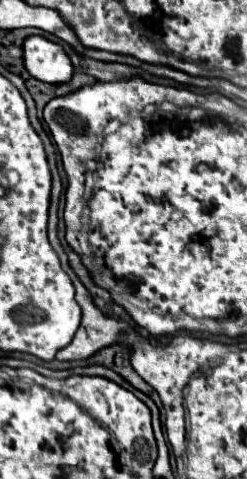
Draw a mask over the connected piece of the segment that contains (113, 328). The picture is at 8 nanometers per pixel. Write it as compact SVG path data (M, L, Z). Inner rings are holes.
M67 271L71 277L75 289L77 289L77 303L83 309L81 325L69 343L69 347L61 349L57 353L59 361L75 361L75 359L89 359L97 351L111 347L113 343L121 343L121 331L123 325L119 319L111 319L111 315L105 315L101 309L95 307L89 291L85 285L77 279L73 271Z

